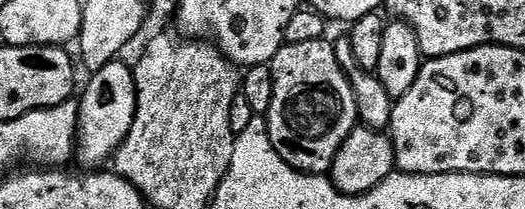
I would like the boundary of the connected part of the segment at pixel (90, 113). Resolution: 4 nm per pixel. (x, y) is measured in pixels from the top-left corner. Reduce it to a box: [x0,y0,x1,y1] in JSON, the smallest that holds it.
[77,58,135,170]

